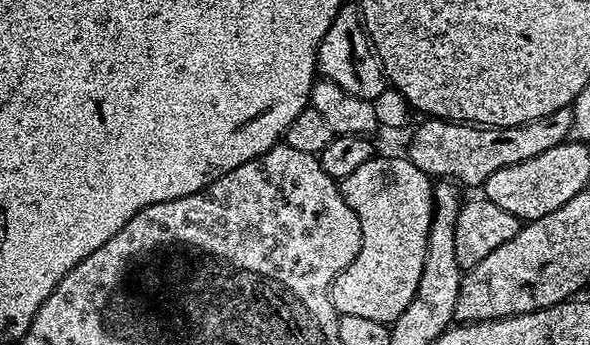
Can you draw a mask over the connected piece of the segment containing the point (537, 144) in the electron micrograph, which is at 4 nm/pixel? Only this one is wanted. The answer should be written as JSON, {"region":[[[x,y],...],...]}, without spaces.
{"region":[[[568,108],[551,111],[551,115],[543,115],[538,121],[528,121],[506,129],[463,121],[440,121],[438,117],[422,122],[409,137],[409,161],[415,163],[415,167],[419,167],[419,171],[423,171],[430,179],[452,181],[461,187],[481,187],[487,178],[499,171],[499,167],[523,163],[523,159],[535,159],[535,155],[543,155],[543,151],[551,151],[551,147],[570,140],[573,132],[573,110]]]}

